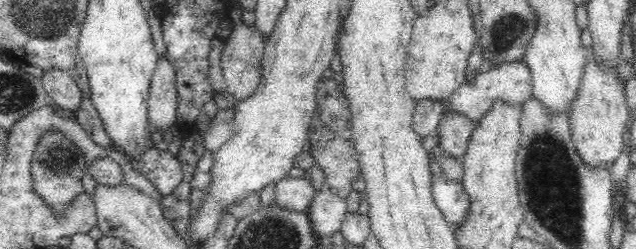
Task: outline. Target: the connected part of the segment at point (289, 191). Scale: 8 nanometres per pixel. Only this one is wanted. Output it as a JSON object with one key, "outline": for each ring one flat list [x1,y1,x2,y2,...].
{"outline":[[287,177,274,185,274,203,289,211,307,212,315,192,307,177]]}

